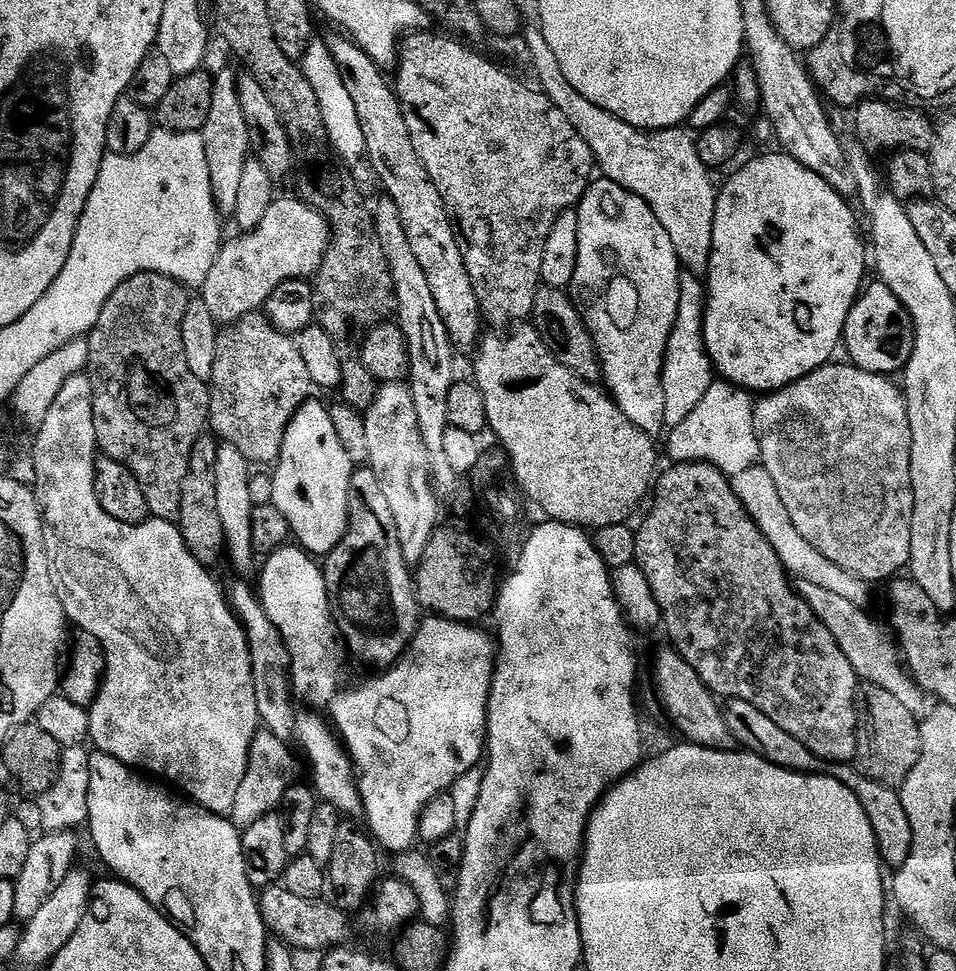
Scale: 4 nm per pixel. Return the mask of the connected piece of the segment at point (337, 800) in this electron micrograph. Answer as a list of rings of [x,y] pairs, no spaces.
[[[301,711],[296,717],[294,740],[295,743],[300,743],[300,748],[304,751],[309,766],[312,767],[311,787],[323,803],[334,806],[345,817],[359,817],[364,803],[360,797],[360,785],[348,749],[342,743],[335,727],[319,711],[304,711]]]

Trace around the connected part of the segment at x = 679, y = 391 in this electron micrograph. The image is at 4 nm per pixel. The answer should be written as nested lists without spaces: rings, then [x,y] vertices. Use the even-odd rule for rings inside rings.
[[[684,274],[680,277],[680,305],[678,306],[678,318],[674,322],[674,330],[670,334],[668,349],[664,355],[664,393],[666,394],[666,425],[669,429],[678,426],[682,418],[687,418],[706,398],[706,390],[714,382],[714,369],[712,360],[704,345],[704,310],[706,307],[706,288],[699,275]]]

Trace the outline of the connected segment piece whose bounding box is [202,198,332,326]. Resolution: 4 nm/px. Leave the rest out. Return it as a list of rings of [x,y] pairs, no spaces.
[[[299,198],[273,200],[270,210],[266,210],[266,218],[258,222],[252,232],[237,235],[237,240],[232,240],[221,247],[214,266],[210,266],[210,274],[206,274],[206,282],[202,285],[202,298],[214,314],[217,325],[227,326],[238,322],[244,316],[259,313],[265,307],[268,299],[278,286],[287,280],[305,280],[315,277],[320,271],[324,255],[328,253],[328,243],[332,240],[332,230],[328,219],[318,209],[310,207]]]

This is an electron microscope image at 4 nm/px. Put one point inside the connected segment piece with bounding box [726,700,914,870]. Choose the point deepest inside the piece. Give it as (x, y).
(760, 734)

